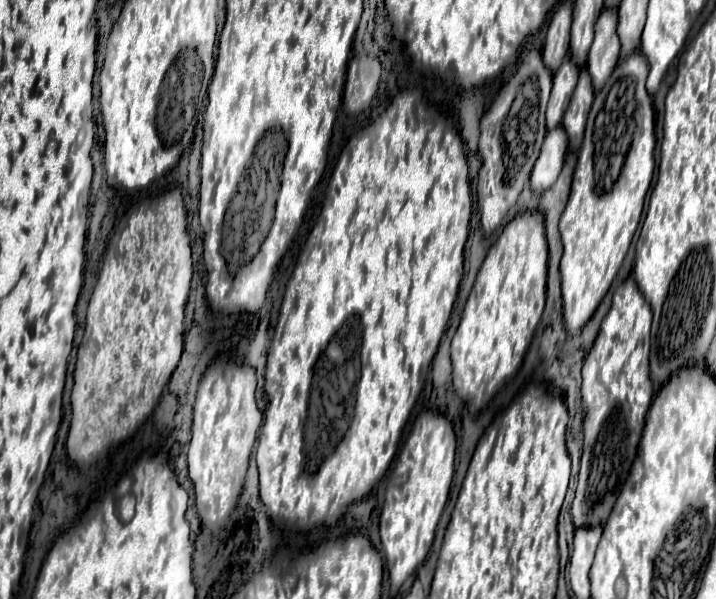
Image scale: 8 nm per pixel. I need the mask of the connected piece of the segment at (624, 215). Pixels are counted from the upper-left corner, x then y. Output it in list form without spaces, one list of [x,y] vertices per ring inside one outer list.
[[[640,53],[618,63],[610,81],[596,93],[586,137],[578,155],[568,205],[560,229],[564,255],[560,261],[564,325],[568,337],[582,331],[608,293],[632,237],[638,229],[644,199],[654,175],[654,107],[646,89],[648,65]]]

